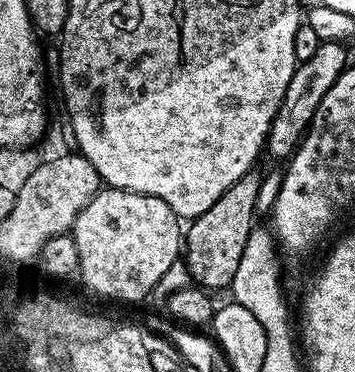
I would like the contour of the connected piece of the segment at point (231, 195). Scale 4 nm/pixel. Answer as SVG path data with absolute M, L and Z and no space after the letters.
M254 168L239 176L239 180L235 180L235 184L231 184L231 188L227 188L227 192L223 192L223 196L207 208L207 212L192 219L184 231L183 261L189 270L189 277L196 285L210 292L233 285L243 248L247 248L247 236L251 236L255 229L253 217L257 214L257 201L261 198L259 170Z

